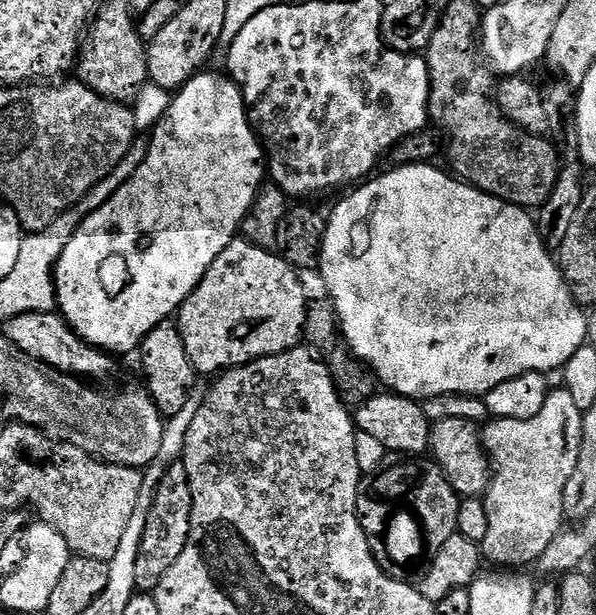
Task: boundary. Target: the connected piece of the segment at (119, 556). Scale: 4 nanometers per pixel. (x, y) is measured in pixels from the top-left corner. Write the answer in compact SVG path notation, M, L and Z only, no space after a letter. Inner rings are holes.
M191 397L188 405L184 405L184 409L180 409L180 413L176 413L176 417L172 417L166 424L162 444L160 445L160 453L155 463L151 463L145 468L142 476L142 488L140 489L140 497L136 501L136 509L132 513L132 521L128 521L128 529L124 529L124 537L120 537L120 546L116 548L116 557L112 557L109 561L110 572L108 573L108 585L104 589L104 593L118 595L118 597L133 597L136 594L136 557L140 553L140 545L144 537L144 529L148 521L148 513L154 504L154 491L162 484L163 479L168 474L166 466L169 463L177 464L182 454L182 447L186 444L186 434L192 425L192 421L196 417L200 406L197 398Z

